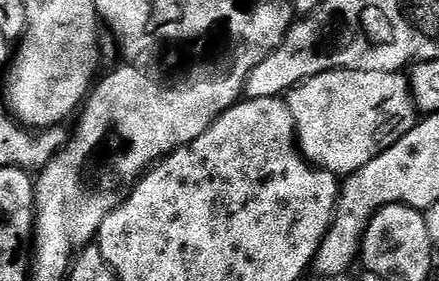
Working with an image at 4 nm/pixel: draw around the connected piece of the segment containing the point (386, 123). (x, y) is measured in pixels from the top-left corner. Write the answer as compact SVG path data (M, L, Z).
M340 70L339 72L316 74L312 78L308 78L304 83L298 85L297 88L290 89L288 93L288 103L292 110L298 147L301 148L303 156L305 156L315 168L322 168L326 172L332 172L339 178L351 176L356 170L368 166L368 162L372 162L372 158L384 154L384 150L388 150L400 138L404 138L404 134L408 130L412 130L416 123L416 105L414 96L410 92L410 81L402 72L353 72L352 70Z

